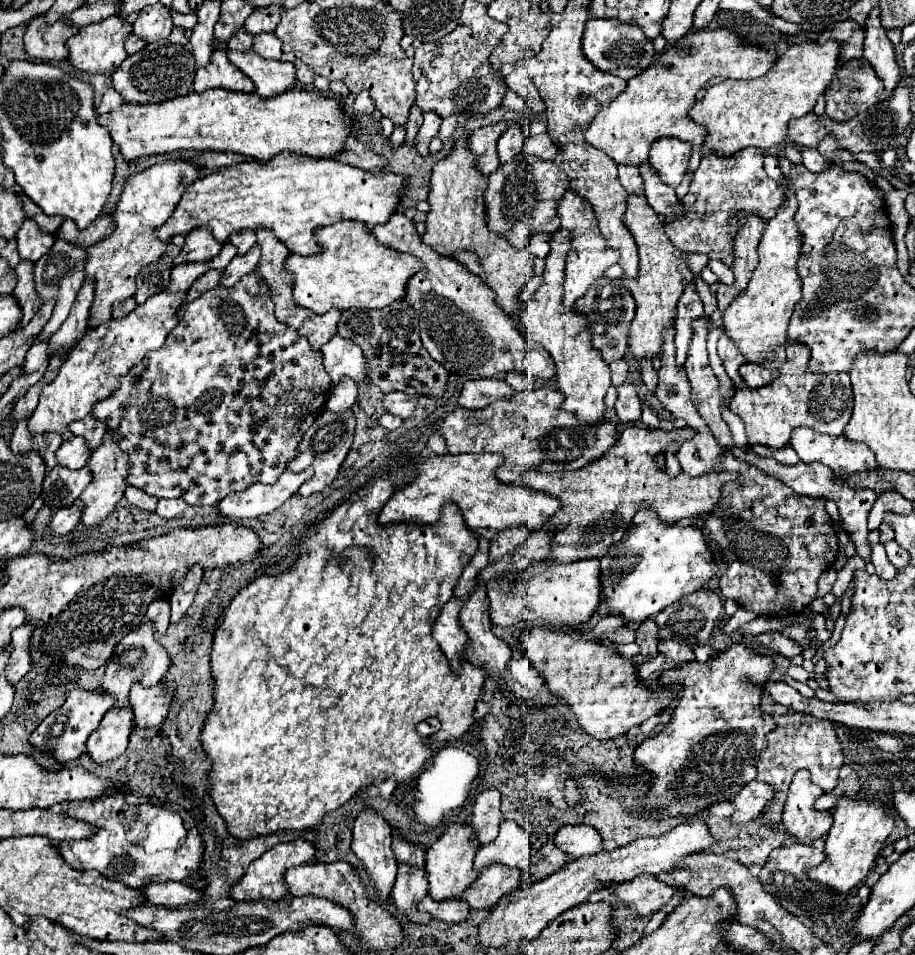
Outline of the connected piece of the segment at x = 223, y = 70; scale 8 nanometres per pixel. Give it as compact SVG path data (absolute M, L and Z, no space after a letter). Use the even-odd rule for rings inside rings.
M215 48L209 64L197 70L193 88L195 88L195 92L205 92L211 88L255 92L255 86L249 80L249 76L245 76L241 70L237 70L237 66L233 66L229 62L227 52L223 48Z

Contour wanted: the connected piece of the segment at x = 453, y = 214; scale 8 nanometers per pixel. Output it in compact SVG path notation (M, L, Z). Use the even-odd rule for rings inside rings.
M467 138L455 142L451 154L433 166L431 188L429 188L429 214L425 220L425 234L421 236L423 244L429 244L439 256L455 256L459 252L471 252L479 258L483 266L485 278L483 282L495 292L495 302L505 310L505 314L513 314L521 306L521 292L525 284L533 276L533 254L523 248L513 248L505 238L497 234L489 234L485 226L485 204L483 192L487 188L487 176L483 176L475 168L475 158L467 150Z

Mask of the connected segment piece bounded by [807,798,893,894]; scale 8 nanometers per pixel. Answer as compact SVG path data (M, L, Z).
M841 798L833 808L833 826L825 840L827 858L817 868L809 870L809 880L827 886L835 894L847 894L857 882L867 878L891 830L893 818L883 810L881 802Z

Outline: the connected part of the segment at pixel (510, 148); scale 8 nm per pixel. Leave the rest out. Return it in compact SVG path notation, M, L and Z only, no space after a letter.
M513 122L507 126L507 130L497 140L499 162L505 162L505 160L511 160L513 156L517 156L521 152L521 146L523 146L523 128L521 128L521 124Z

